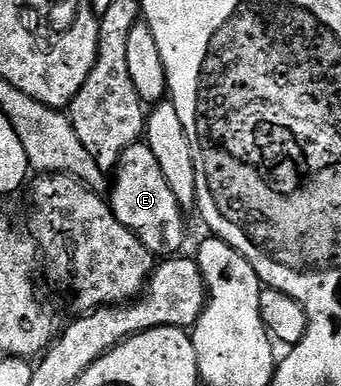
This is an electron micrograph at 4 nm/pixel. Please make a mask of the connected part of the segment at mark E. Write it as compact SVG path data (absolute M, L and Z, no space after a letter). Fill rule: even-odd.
M145 142L128 146L119 158L118 167L112 173L108 203L118 221L141 238L155 257L174 258L181 253L178 251L186 240L186 220L182 217L185 216L184 210L178 205L176 194L172 194L172 186L168 186L156 157Z

